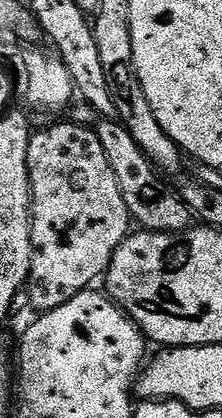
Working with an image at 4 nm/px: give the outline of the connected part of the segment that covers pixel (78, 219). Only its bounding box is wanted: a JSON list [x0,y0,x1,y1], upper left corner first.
[26,123,130,314]

